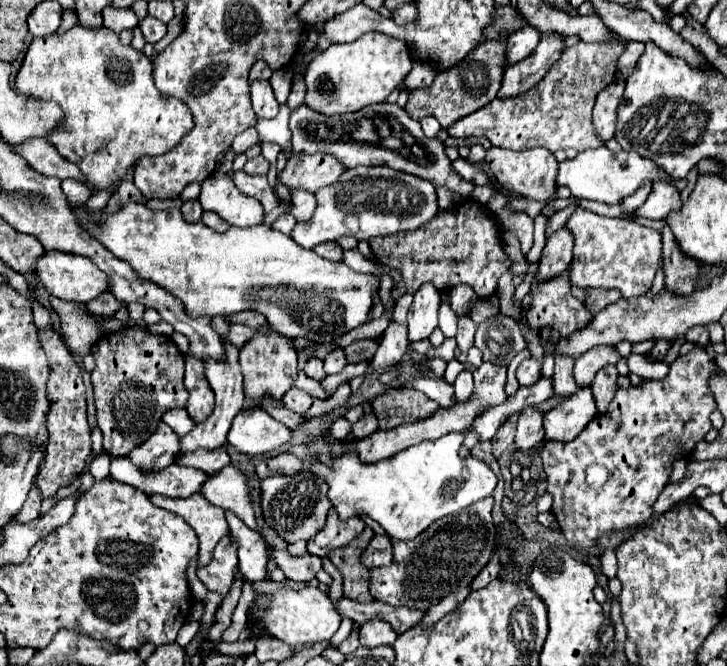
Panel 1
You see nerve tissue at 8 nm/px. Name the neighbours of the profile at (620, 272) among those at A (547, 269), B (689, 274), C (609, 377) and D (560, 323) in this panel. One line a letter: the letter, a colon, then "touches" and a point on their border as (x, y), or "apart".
A: touches (573, 245)
B: touches (661, 244)
C: apart
D: touches (569, 278)

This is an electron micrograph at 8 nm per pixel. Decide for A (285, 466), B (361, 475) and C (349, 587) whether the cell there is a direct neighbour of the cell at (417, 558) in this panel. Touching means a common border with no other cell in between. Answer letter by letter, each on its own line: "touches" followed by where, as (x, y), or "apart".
A: apart
B: touches (440, 518)
C: touches (368, 586)

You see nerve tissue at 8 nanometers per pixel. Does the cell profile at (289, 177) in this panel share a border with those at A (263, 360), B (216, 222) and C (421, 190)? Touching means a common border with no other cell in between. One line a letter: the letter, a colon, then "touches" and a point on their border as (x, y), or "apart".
A: apart
B: apart
C: touches (332, 183)

